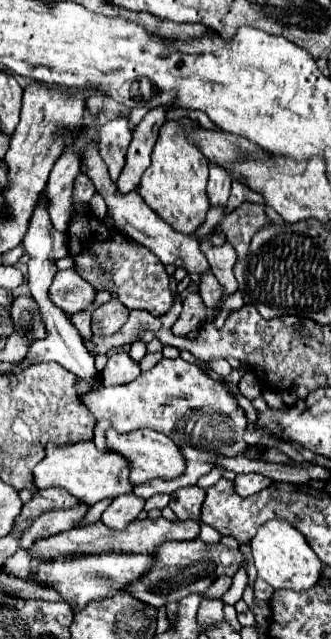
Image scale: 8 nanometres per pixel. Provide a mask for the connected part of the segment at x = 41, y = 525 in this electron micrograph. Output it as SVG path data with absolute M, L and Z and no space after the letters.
M82 503L78 509L64 509L64 511L44 513L28 529L24 529L20 533L20 537L18 537L20 547L32 547L34 541L38 541L38 539L46 539L50 535L72 529L84 517L86 511L88 511L88 505Z

